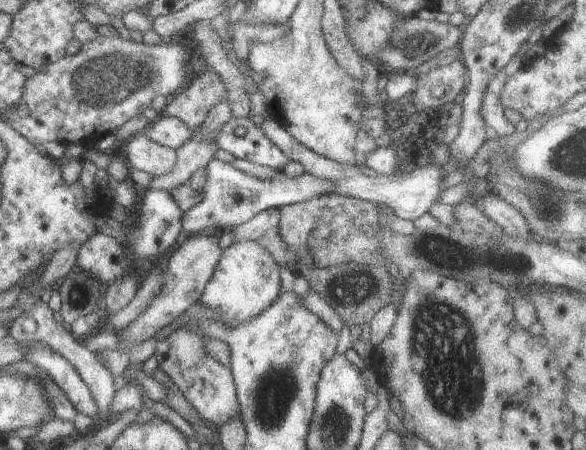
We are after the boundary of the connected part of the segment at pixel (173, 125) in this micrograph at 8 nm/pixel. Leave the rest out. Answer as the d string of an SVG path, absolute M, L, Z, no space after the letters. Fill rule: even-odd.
M160 118L145 127L143 133L158 145L177 150L185 141L192 137L189 127L176 118ZM153 122L153 123L152 123Z

